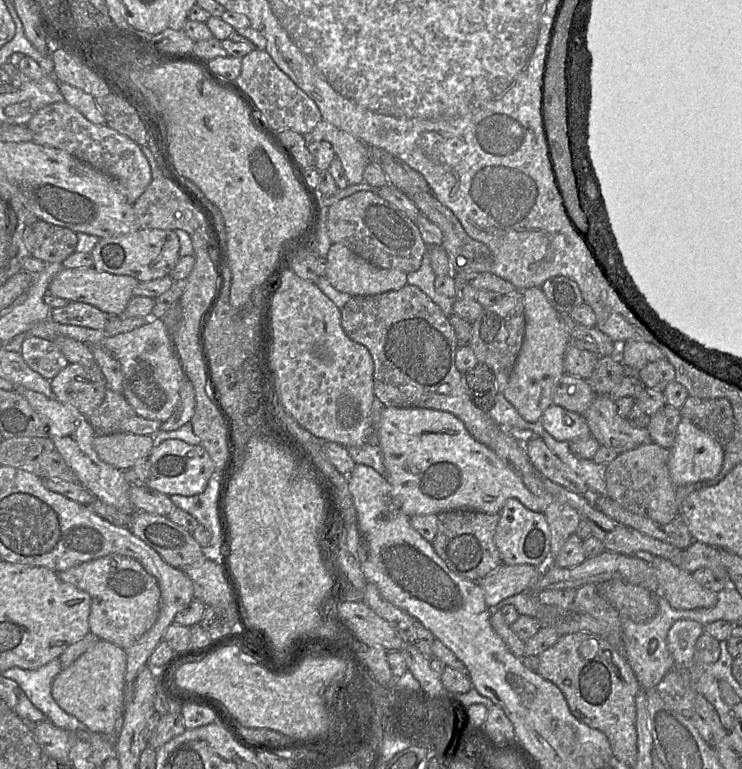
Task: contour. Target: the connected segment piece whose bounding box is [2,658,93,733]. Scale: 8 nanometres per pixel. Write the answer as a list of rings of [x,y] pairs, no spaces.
[[[56,658],[35,670],[13,667],[2,674],[15,681],[29,701],[55,726],[70,732],[84,730],[93,733],[76,717],[65,712],[54,700],[51,692],[52,682],[61,670],[62,665]]]

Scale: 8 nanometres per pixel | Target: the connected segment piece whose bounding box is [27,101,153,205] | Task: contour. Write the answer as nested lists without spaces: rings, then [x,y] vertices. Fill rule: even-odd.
[[[65,101],[39,109],[27,126],[33,134],[33,142],[61,149],[116,179],[132,205],[153,179],[150,164],[136,142],[107,125],[93,124]]]

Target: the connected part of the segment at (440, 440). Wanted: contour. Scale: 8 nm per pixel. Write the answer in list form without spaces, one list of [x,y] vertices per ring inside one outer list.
[[[386,407],[381,415],[378,445],[383,454],[386,479],[391,486],[391,505],[411,517],[450,510],[499,513],[509,498],[518,499],[528,509],[544,514],[545,502],[530,492],[522,479],[491,448],[477,441],[454,414],[431,408]]]

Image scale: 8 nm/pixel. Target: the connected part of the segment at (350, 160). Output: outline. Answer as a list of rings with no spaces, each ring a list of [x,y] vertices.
[[[321,120],[310,133],[316,142],[329,142],[342,163],[350,184],[363,182],[363,173],[371,162],[368,146],[352,134],[330,122]]]

